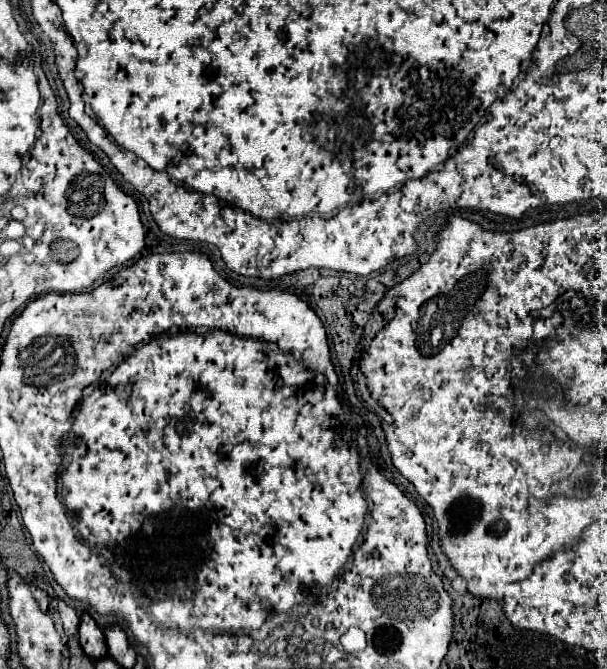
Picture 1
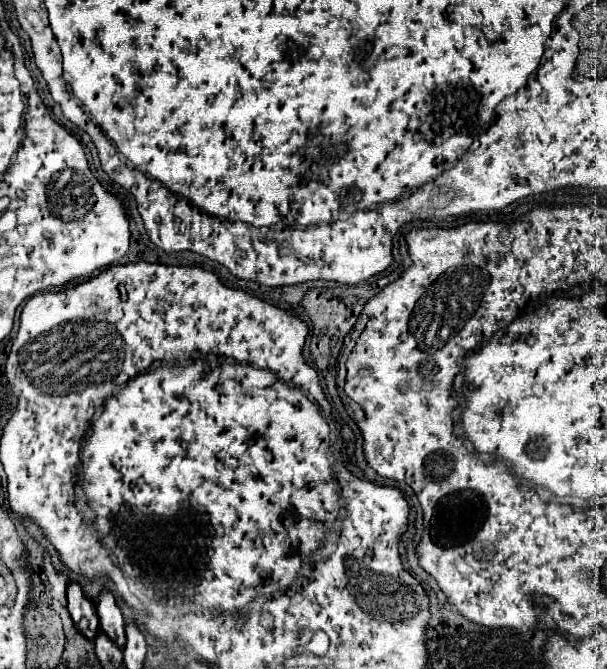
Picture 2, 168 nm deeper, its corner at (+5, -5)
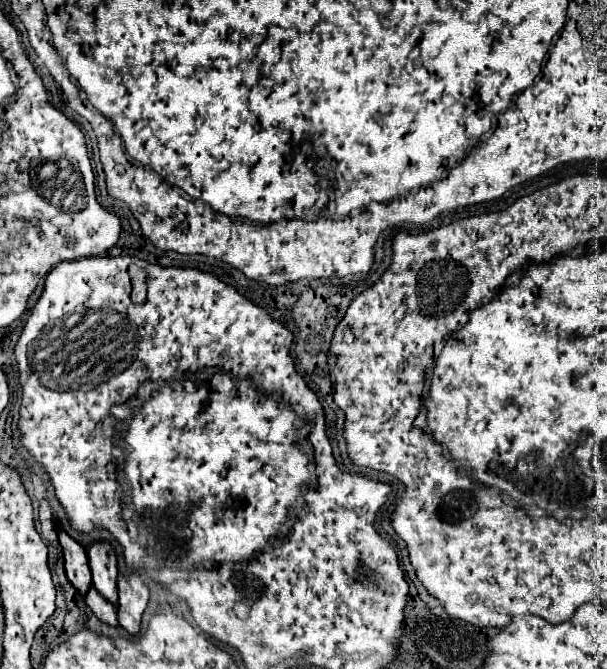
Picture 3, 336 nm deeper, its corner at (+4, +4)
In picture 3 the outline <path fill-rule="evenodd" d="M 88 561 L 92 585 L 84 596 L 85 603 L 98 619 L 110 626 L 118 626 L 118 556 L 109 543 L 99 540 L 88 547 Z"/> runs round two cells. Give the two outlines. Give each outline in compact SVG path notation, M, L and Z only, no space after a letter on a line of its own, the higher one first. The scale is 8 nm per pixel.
M96 541L88 547L88 561L92 584L108 602L118 607L117 571L118 556L113 547L104 541Z
M93 584L87 595L84 596L84 600L98 619L110 626L118 626L116 607L104 599Z

